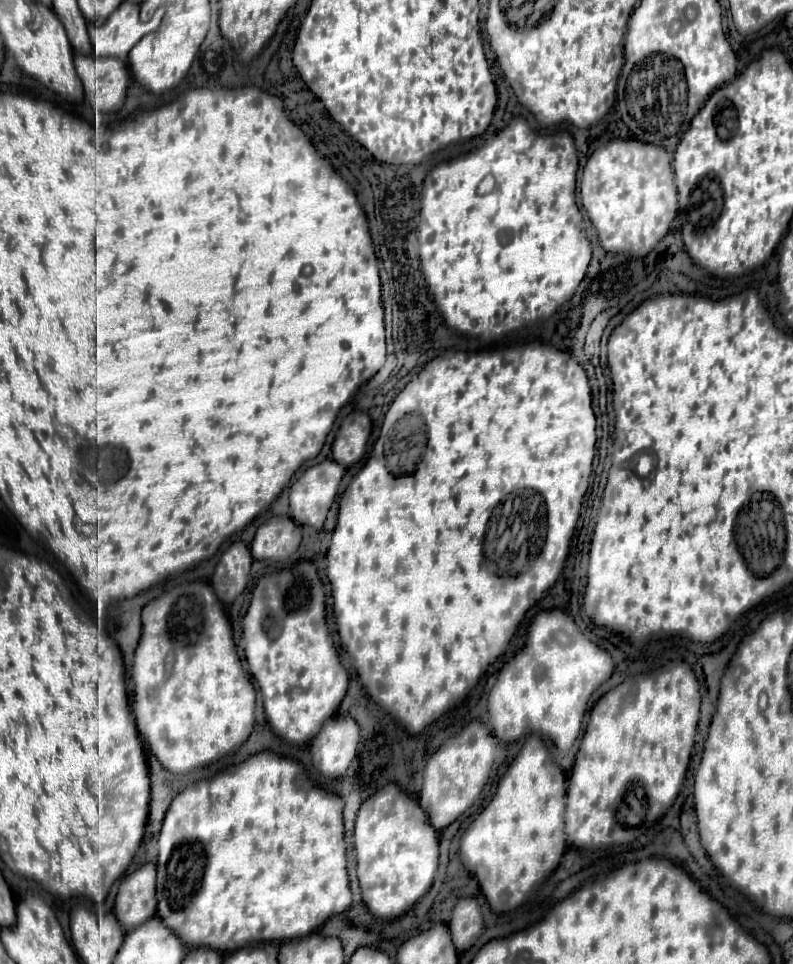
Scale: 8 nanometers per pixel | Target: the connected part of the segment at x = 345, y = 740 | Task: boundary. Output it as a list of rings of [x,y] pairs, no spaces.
[[[332,717],[310,745],[314,767],[326,779],[340,779],[356,757],[358,741],[360,729],[352,717]]]

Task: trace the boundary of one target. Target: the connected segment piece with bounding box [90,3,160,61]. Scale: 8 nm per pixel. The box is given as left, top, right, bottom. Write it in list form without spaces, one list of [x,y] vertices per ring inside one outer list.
[[[120,5],[112,17],[90,33],[94,57],[126,59],[130,49],[150,31],[156,31],[160,21],[140,21],[138,5]]]

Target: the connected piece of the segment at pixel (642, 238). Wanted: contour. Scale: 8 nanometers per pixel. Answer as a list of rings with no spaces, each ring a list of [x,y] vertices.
[[[614,139],[598,147],[584,167],[580,193],[606,253],[630,253],[636,259],[644,259],[670,231],[678,213],[670,155],[664,149],[656,149],[656,145],[644,145],[636,139]]]

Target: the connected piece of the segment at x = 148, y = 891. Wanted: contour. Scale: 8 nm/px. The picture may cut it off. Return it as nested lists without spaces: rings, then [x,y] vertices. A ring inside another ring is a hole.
[[[146,863],[120,883],[114,915],[124,933],[156,915],[156,865]]]

